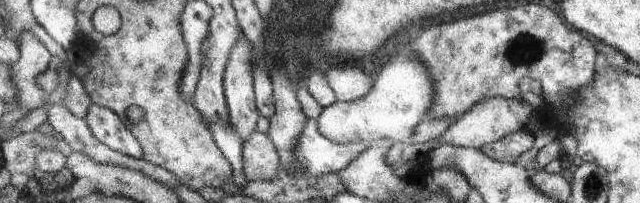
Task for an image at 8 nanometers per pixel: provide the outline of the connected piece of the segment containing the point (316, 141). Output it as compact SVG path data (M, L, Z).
M308 119L296 149L296 163L303 177L318 177L345 170L362 153L372 147L372 141L347 144L333 142L319 132L318 120Z

